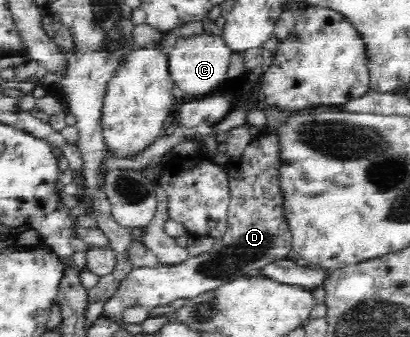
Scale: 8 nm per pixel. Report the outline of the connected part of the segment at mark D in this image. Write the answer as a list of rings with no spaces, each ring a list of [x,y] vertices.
[[[261,133],[253,138],[238,158],[224,164],[228,174],[230,203],[227,207],[227,226],[222,237],[202,255],[188,257],[173,266],[144,266],[132,268],[115,291],[104,302],[102,314],[113,321],[131,306],[144,306],[147,310],[171,305],[179,298],[192,299],[232,279],[252,276],[258,268],[269,262],[292,256],[290,232],[283,221],[281,195],[276,179],[277,139]]]

